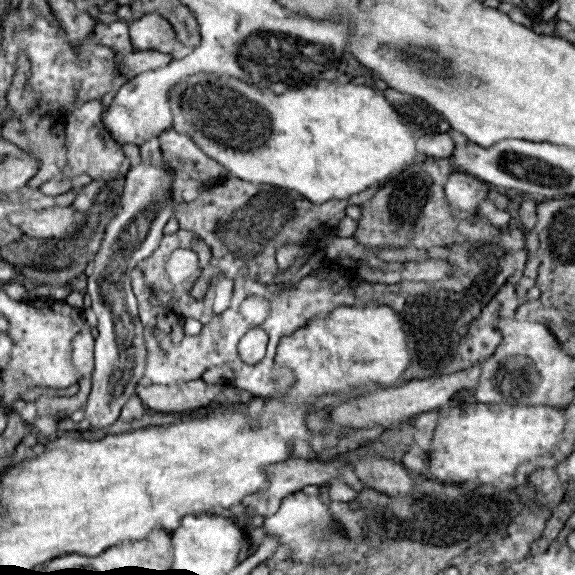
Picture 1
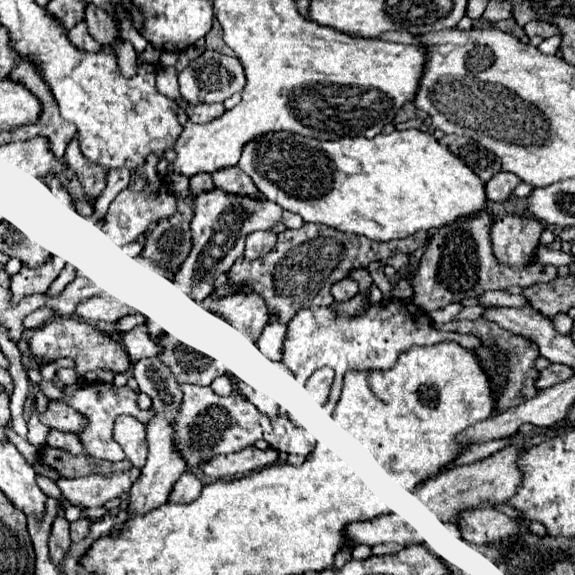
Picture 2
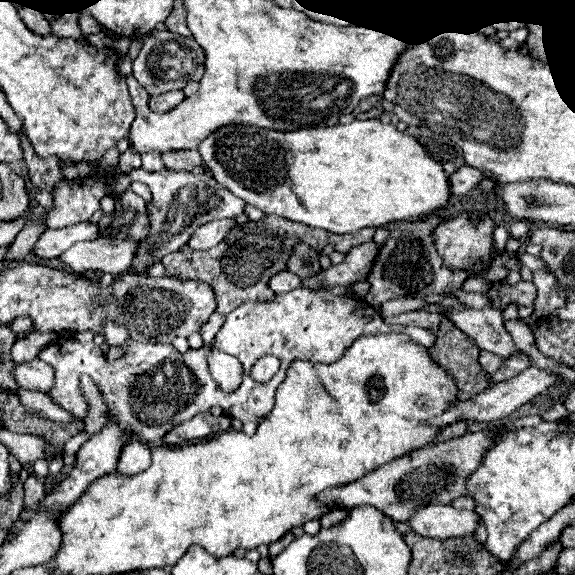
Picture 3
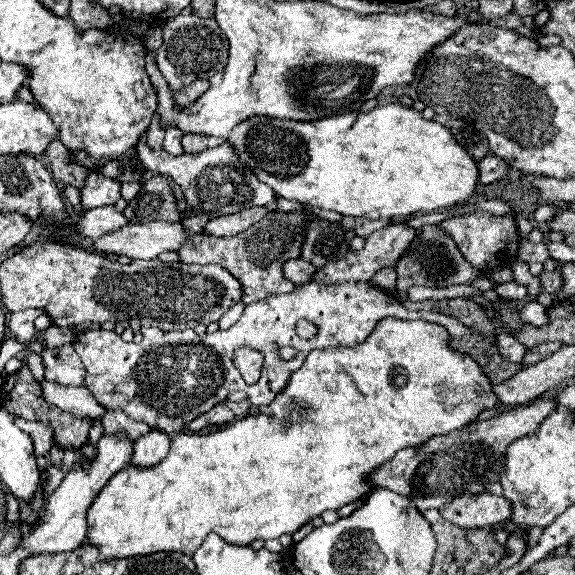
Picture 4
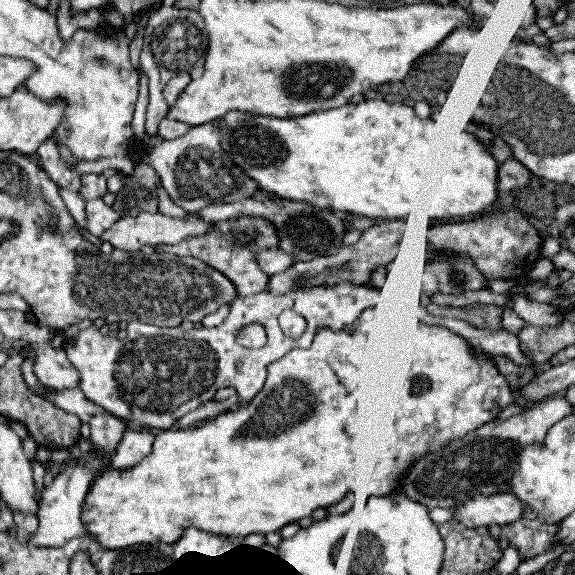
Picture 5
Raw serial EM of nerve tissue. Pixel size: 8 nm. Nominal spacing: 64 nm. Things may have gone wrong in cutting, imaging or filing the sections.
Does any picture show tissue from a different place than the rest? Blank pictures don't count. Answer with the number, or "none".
none

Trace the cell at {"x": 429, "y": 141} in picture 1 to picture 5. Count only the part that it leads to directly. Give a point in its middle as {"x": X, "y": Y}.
{"x": 513, "y": 176}

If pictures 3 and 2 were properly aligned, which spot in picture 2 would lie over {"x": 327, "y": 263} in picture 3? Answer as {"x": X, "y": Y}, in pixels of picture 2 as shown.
{"x": 380, "y": 270}

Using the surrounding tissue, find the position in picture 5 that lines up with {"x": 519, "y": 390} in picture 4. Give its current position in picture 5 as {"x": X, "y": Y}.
{"x": 530, "y": 394}

